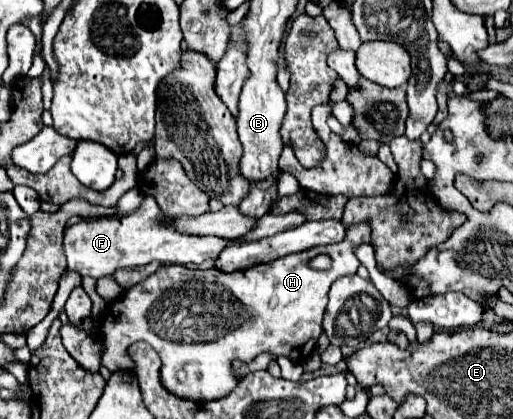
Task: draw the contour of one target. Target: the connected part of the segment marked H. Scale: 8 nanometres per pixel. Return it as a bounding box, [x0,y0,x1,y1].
[100,224,370,402]

